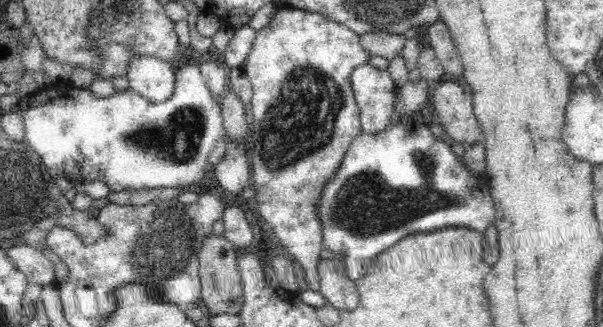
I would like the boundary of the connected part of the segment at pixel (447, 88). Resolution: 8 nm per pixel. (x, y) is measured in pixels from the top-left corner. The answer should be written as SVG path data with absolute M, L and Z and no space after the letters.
M453 81L440 82L434 91L433 103L443 129L453 142L469 147L483 140L473 111L473 96L463 86Z

